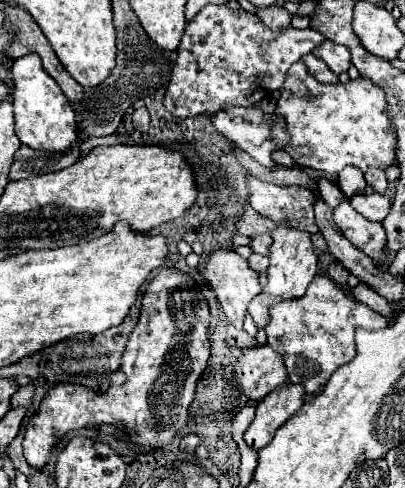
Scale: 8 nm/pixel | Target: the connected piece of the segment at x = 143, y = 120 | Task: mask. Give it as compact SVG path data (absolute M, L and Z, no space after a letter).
M138 108L134 110L134 114L130 116L132 120L132 126L140 132L146 132L148 130L148 124L150 124L150 116L148 116L148 110L146 108Z

